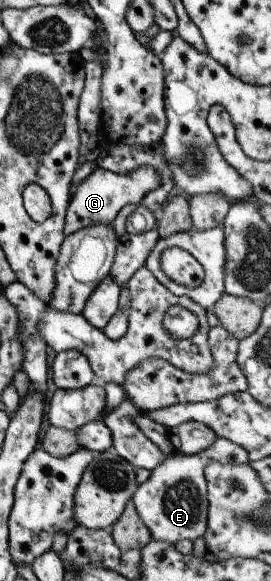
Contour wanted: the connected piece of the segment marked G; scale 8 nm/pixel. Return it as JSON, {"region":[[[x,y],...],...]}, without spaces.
{"region":[[[150,165],[137,166],[134,170],[121,174],[97,166],[91,174],[75,187],[66,211],[64,234],[69,237],[83,228],[96,224],[113,225],[114,219],[122,207],[131,205],[131,203],[137,206],[146,203],[148,193],[156,190],[161,184],[160,173]]]}

